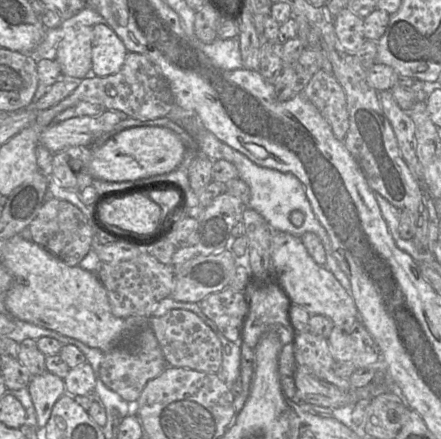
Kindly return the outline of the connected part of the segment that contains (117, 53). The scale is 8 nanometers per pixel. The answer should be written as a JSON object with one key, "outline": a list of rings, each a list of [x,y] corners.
{"outline":[[[107,23],[93,26],[93,34],[91,75],[106,77],[116,74],[128,53],[122,40]]]}

